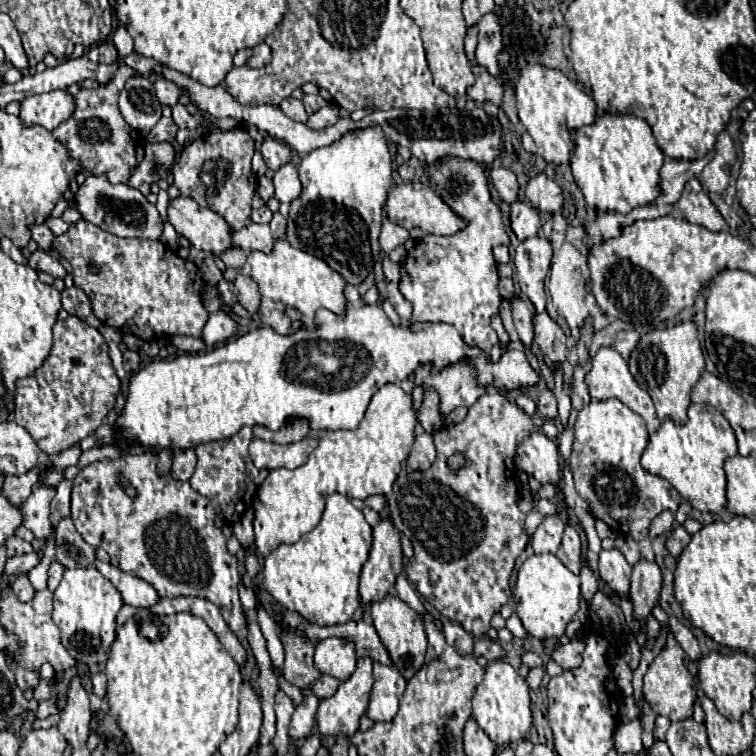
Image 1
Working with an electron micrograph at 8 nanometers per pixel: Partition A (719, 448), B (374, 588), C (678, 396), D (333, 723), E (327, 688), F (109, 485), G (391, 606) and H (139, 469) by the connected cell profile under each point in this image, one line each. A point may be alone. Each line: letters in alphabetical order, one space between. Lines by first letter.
A
B
C
D
E
F H
G

